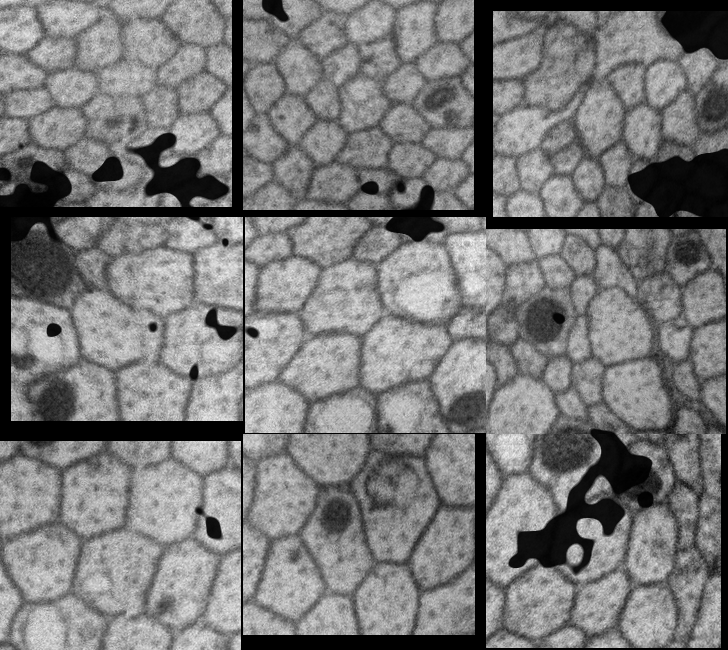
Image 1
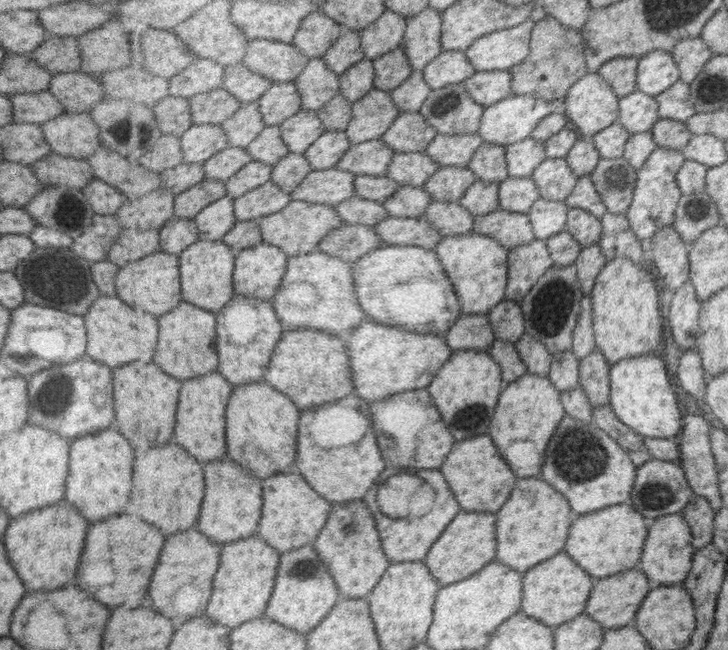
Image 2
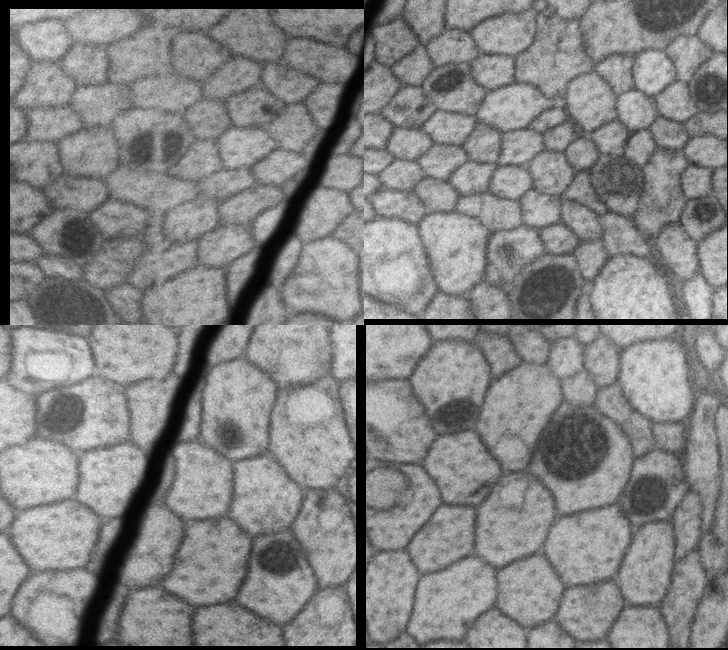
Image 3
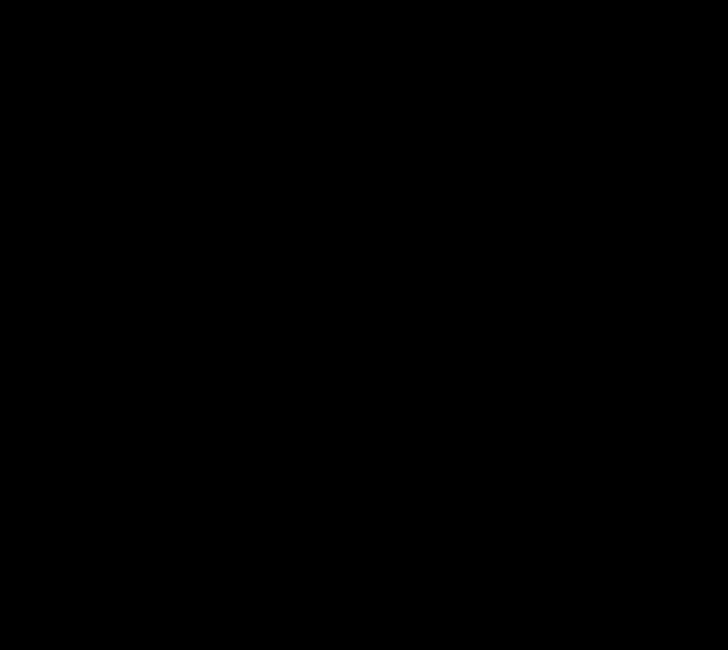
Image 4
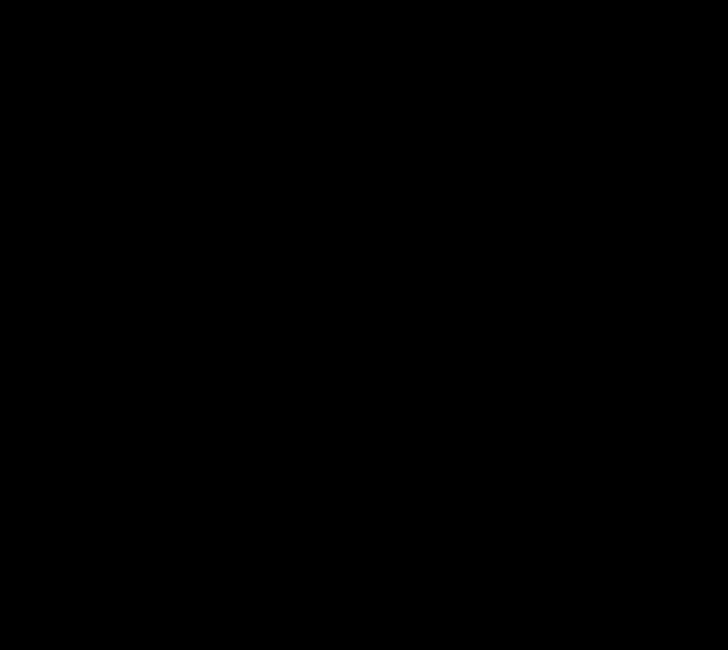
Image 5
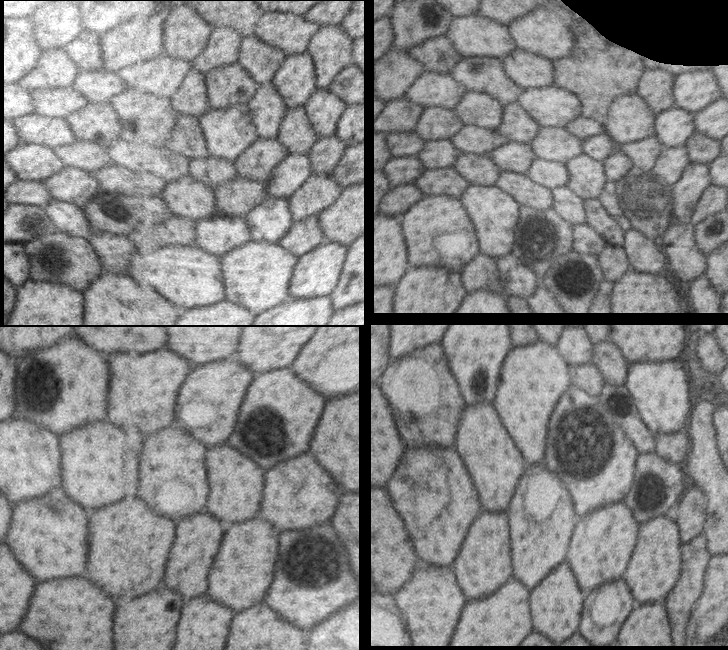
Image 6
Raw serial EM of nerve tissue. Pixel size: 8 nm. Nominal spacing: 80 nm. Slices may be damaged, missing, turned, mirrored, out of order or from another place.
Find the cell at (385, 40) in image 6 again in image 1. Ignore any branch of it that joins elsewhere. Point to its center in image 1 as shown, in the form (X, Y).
(342, 67)

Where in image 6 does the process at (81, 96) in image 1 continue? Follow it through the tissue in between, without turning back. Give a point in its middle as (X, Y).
(97, 86)

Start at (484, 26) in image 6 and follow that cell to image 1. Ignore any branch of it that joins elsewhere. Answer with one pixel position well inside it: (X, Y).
(446, 61)

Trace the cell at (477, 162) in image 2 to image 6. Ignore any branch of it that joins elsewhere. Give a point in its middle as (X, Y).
(522, 125)

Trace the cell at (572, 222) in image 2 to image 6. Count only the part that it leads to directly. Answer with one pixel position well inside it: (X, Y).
(599, 219)

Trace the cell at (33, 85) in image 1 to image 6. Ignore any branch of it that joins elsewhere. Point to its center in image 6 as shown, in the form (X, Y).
(55, 71)

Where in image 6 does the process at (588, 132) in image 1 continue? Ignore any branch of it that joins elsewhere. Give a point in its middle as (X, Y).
(631, 120)

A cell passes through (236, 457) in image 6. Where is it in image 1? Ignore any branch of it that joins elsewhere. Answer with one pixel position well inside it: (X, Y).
(234, 507)

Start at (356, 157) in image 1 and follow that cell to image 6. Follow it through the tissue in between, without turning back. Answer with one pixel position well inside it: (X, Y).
(402, 114)

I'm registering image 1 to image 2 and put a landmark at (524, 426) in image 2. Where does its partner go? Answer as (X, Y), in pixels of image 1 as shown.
(518, 426)

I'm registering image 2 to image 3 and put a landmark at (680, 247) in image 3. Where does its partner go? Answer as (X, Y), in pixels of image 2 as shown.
(673, 247)

